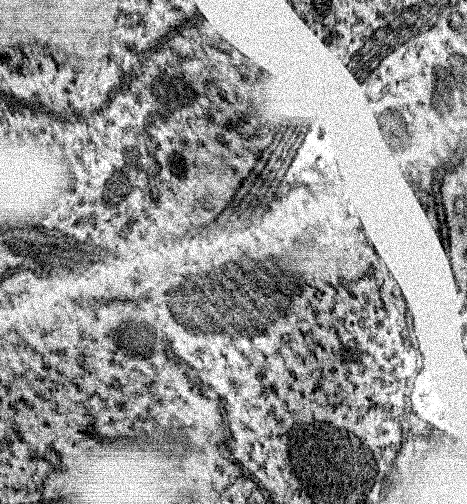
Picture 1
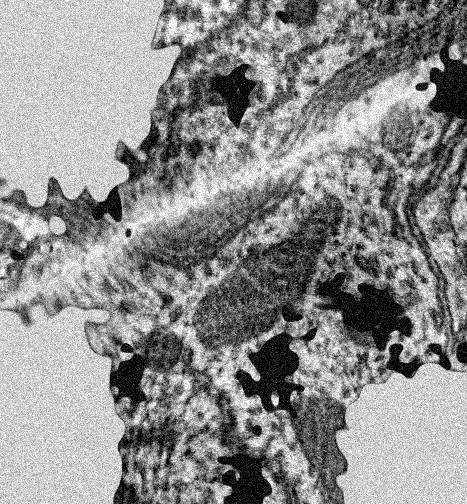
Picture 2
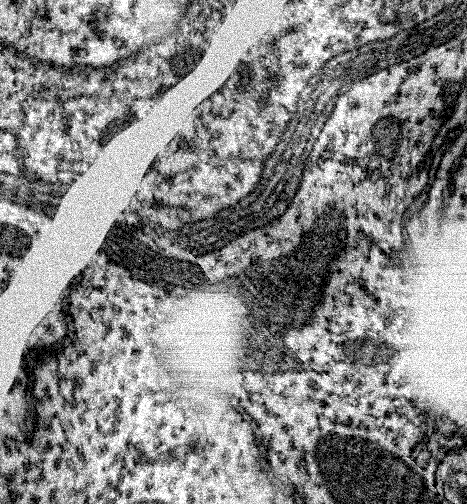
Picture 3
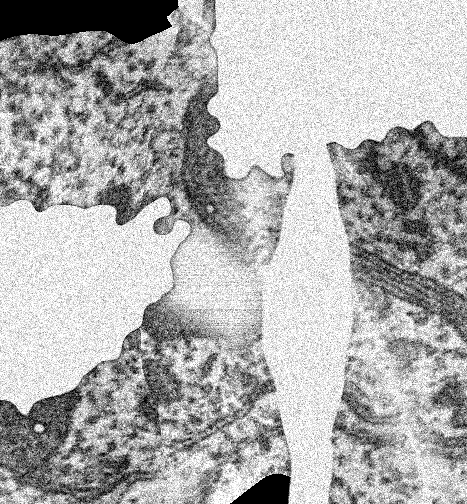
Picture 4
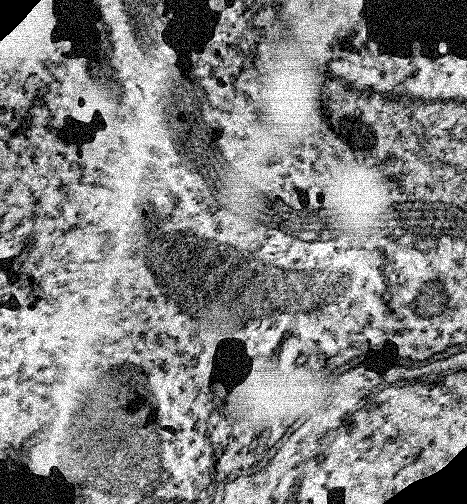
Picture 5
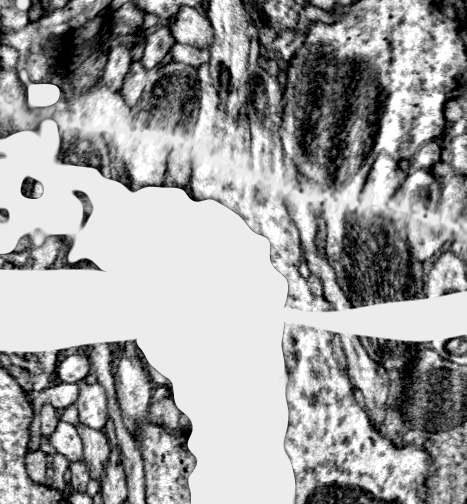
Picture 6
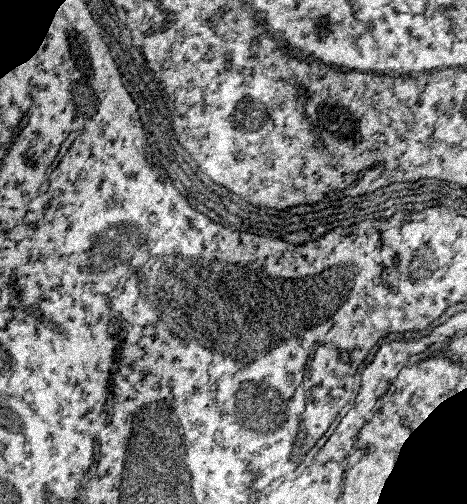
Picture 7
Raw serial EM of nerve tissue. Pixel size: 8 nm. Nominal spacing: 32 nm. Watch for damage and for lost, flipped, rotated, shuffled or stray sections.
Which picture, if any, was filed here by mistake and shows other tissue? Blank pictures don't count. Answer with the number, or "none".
6

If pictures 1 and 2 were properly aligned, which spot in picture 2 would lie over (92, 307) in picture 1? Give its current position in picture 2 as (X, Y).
(124, 312)

